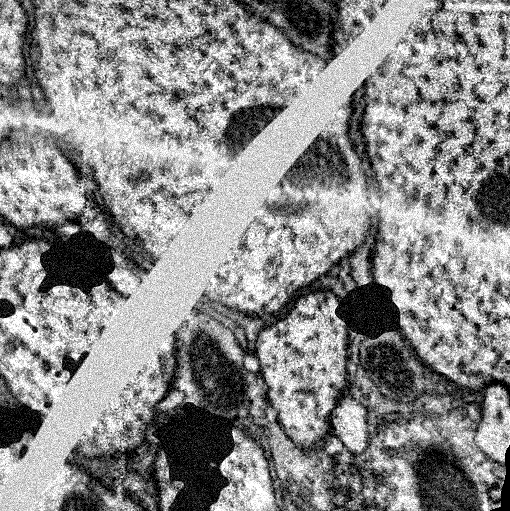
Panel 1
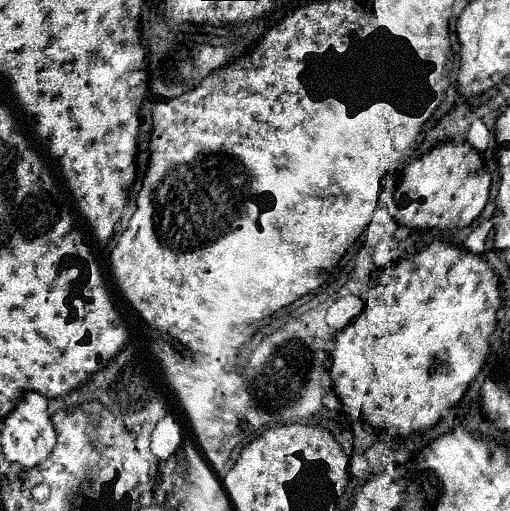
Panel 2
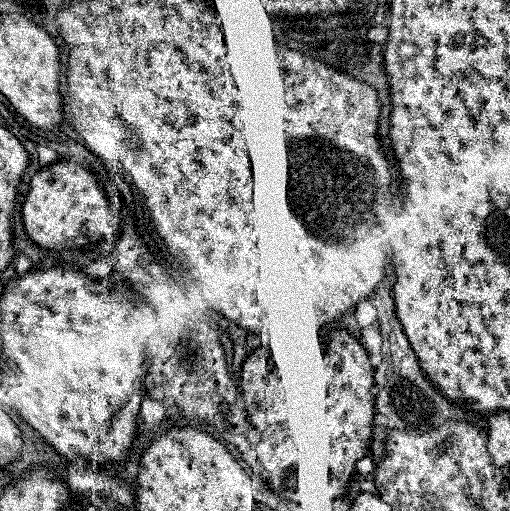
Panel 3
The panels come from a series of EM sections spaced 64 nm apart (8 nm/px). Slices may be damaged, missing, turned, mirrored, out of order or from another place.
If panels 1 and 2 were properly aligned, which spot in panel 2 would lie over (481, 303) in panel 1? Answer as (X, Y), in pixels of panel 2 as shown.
(35, 315)

